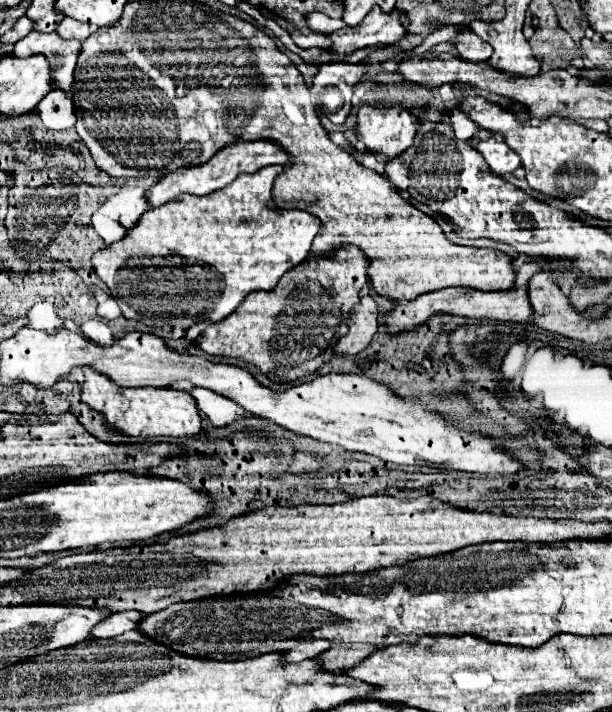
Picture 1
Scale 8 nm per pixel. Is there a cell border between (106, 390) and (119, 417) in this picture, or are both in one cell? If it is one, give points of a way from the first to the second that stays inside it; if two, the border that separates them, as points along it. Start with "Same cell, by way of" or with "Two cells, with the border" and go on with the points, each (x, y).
Same cell, by way of (110, 405)

